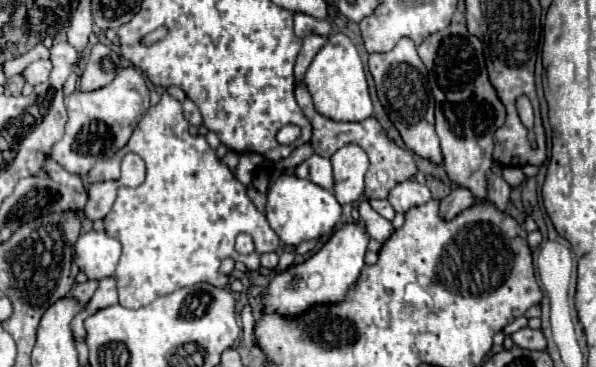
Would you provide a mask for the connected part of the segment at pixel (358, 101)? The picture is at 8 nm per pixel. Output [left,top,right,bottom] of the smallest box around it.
[304,32,372,122]

